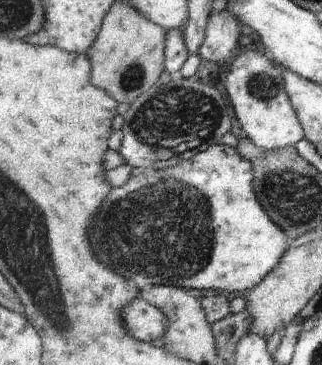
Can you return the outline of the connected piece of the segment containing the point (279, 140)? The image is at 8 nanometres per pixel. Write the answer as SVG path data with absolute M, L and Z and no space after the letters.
M242 52L227 75L225 87L233 99L243 129L260 147L275 150L294 146L306 139L305 127L287 90L285 75L266 53Z

